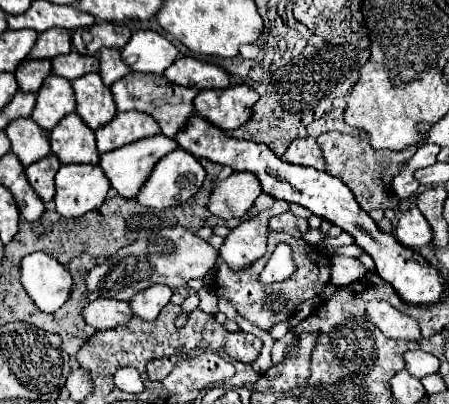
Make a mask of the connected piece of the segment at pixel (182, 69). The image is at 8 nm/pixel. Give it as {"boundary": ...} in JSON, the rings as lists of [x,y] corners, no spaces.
{"boundary":[[[181,57],[165,69],[165,77],[171,83],[197,87],[197,89],[225,89],[229,87],[229,75],[223,67],[199,61],[195,57]]]}

